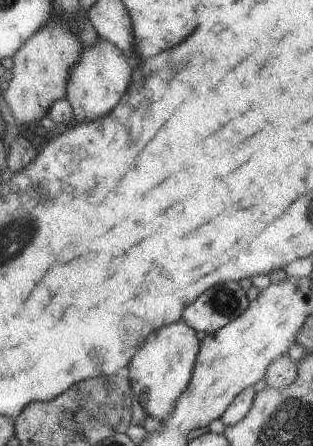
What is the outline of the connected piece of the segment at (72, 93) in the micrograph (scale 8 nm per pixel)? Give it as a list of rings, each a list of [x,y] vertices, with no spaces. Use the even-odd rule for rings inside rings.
[[[104,38],[96,40],[88,48],[83,48],[80,60],[68,72],[66,84],[66,98],[71,104],[77,124],[84,120],[98,120],[100,116],[106,116],[120,102],[120,96],[124,96],[130,84],[132,67],[133,65],[122,54],[122,50]]]

